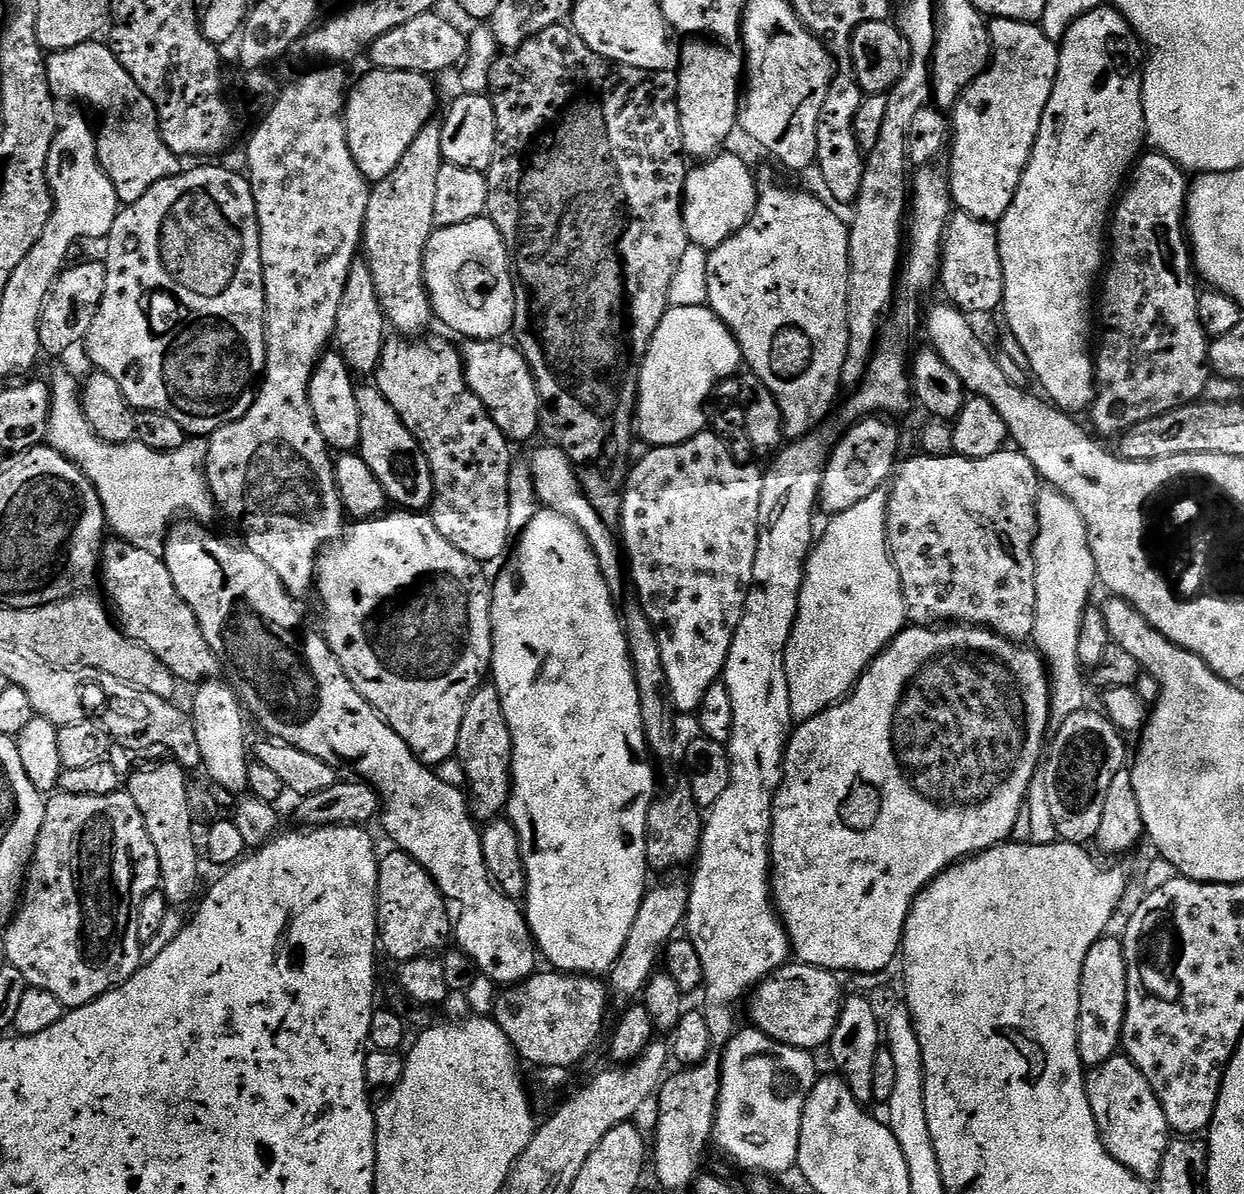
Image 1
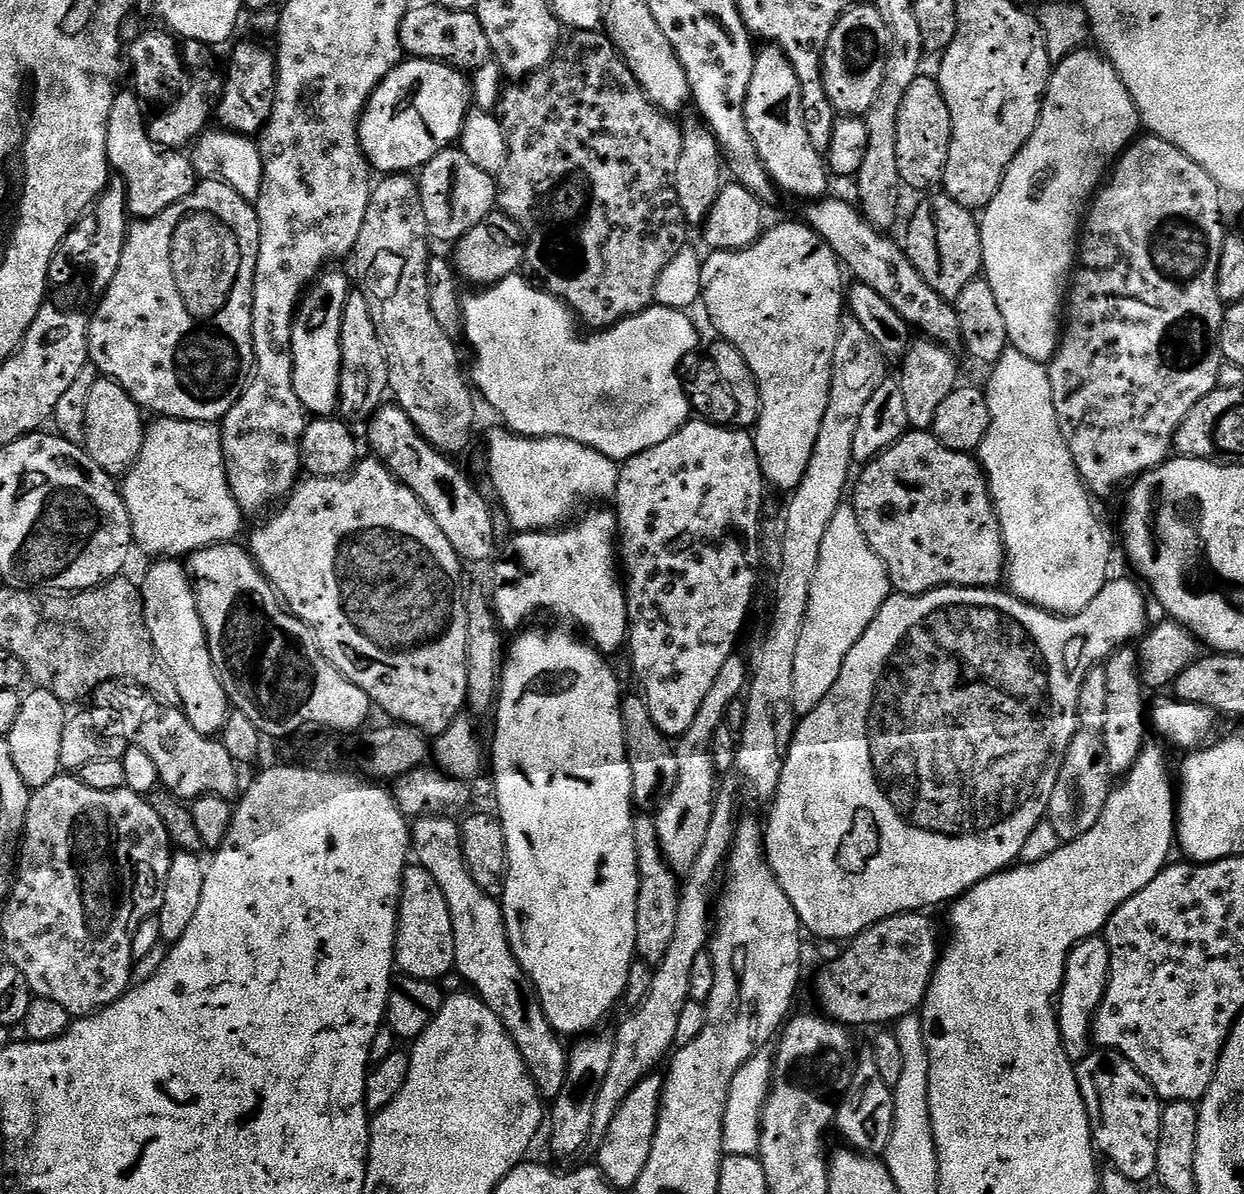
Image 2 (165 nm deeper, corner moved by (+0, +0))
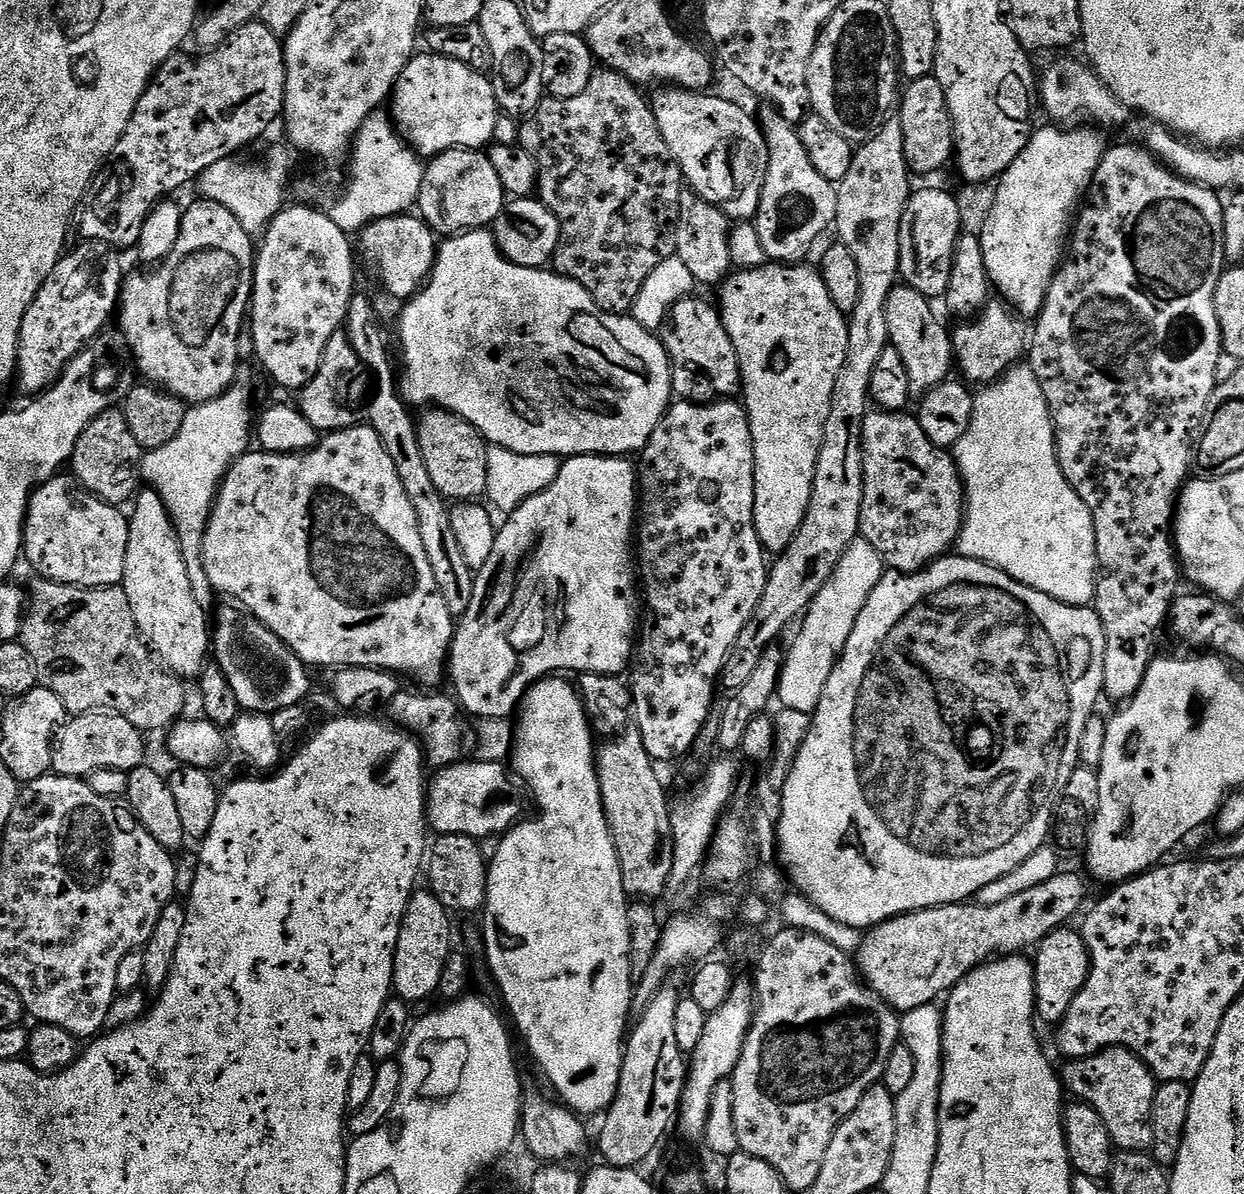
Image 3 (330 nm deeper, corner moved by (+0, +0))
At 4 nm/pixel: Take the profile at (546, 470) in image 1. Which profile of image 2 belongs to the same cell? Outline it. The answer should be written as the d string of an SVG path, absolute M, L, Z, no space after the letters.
M503 431L489 434L488 460L492 484L517 533L559 529L577 515L580 504L615 497L621 465L606 454L566 438L533 438Z

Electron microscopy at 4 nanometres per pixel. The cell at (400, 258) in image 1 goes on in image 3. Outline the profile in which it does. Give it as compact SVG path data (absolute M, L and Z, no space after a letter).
M429 407L423 413L423 420L417 423L418 444L421 446L423 461L426 462L427 473L431 481L438 488L448 502L476 502L487 493L486 486L486 458L488 457L489 445L484 435L470 422L466 422L458 414L447 412L445 408Z

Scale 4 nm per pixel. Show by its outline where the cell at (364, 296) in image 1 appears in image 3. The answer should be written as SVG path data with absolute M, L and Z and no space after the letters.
M347 331L336 332L334 338L326 342L326 350L322 354L322 366L318 366L318 374L310 378L306 387L299 389L298 407L306 422L310 422L310 426L314 426L320 434L357 427L366 416L364 376L366 377L366 369L355 353Z

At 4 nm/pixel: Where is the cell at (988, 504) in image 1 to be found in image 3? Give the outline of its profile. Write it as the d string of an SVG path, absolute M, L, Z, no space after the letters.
M872 410L869 411L867 418L864 420L864 425L862 426L864 489L862 490L862 514L860 515L860 536L863 540L870 542L870 546L874 546L874 550L878 550L878 554L891 571L903 572L905 574L921 572L929 564L933 564L935 560L949 555L953 551L954 545L960 539L960 528L964 524L964 481L960 479L960 471L956 468L953 453L934 446L934 442L930 442L930 438L926 438L919 419L915 415L907 416L908 414L904 410L899 412Z

